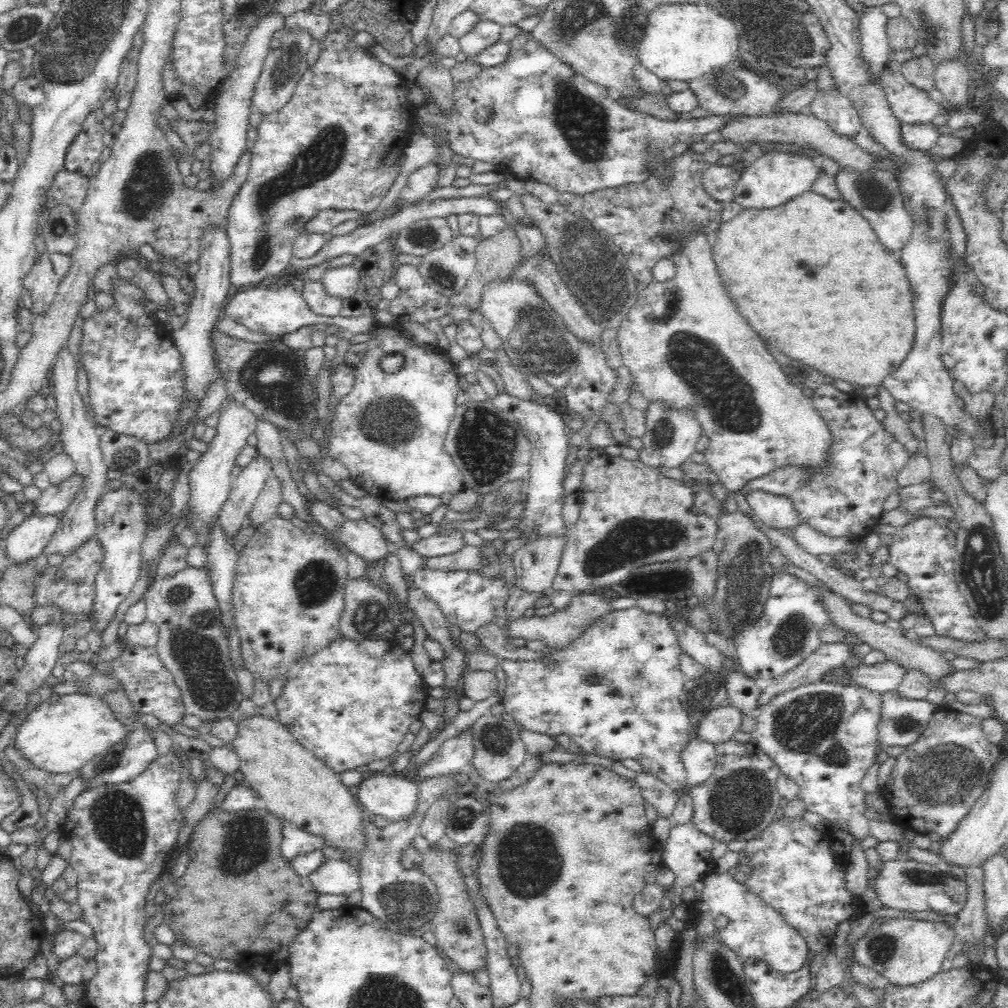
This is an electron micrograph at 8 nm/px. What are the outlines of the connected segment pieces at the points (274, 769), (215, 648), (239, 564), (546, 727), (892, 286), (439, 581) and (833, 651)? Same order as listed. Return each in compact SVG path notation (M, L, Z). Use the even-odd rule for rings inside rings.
M255 712L240 720L237 727L236 736L230 743L239 756L242 781L255 790L259 802L298 828L328 839L329 846L362 854L366 846L360 813L362 806L355 799L353 789L342 785L337 773L304 748L280 721Z
M186 567L168 576L153 578L142 598L145 600L147 619L158 626L158 642L154 648L164 668L174 677L183 698L185 714L196 715L203 721L230 717L238 709L243 695L232 663L228 630L224 627L222 609L208 572L204 568Z
M280 516L258 525L235 562L233 594L233 622L240 639L242 660L252 676L262 675L268 681L284 676L296 654L312 654L328 646L340 636L339 620L345 605L347 562L335 548L316 531L304 531L290 519Z
M634 605L632 608L625 608L624 610L613 610L586 623L578 638L573 639L568 646L545 648L543 657L539 659L501 660L502 670L504 670L506 676L506 689L501 704L504 706L505 715L518 721L526 730L548 734L553 737L556 737L558 734L566 734L568 738L571 738L571 742L577 744L587 754L604 756L604 758L610 758L610 760L620 761L632 758L642 765L644 772L658 777L675 791L678 789L686 790L688 787L687 774L685 766L681 761L681 754L688 742L690 742L690 738L688 736L688 711L682 706L679 697L686 679L679 663L679 656L682 652L676 633L670 627L670 622L668 622L668 618L663 613L648 613L638 605Z
M810 190L780 206L772 207L772 210L744 208L728 222L720 222L713 238L713 255L730 296L740 306L740 314L746 316L748 324L758 334L762 334L762 338L770 346L774 346L785 356L790 356L792 360L800 360L825 376L831 376L832 379L840 379L854 387L866 387L882 384L908 356L914 338L914 316L912 316L912 300L910 300L912 291L903 264L899 261L898 254L890 253L883 246L870 225L870 221L844 198L831 199Z
M425 567L414 574L412 583L438 605L450 624L460 627L462 632L474 633L484 623L502 624L506 619L505 606L512 589L508 589L504 577L486 578L480 572L469 570L448 571Z
M843 642L822 643L818 650L809 654L800 664L793 666L780 677L772 679L772 682L761 690L753 711L754 714L758 714L778 694L818 681L831 666L850 661L852 651L853 648Z

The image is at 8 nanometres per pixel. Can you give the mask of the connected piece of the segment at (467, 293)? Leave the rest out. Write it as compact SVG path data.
M505 223L504 228L499 233L493 234L488 238L482 238L476 245L475 267L469 276L464 290L450 297L450 306L466 305L472 309L478 309L480 306L481 289L488 282L494 279L503 279L510 277L510 274L524 262L522 243L516 233L516 225Z

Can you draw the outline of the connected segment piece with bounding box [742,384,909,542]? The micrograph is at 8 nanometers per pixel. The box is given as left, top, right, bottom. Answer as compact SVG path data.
M822 384L814 390L811 400L832 435L824 452L823 465L788 463L748 482L742 492L764 490L785 497L792 503L800 523L830 538L843 536L853 542L862 541L880 525L886 499L898 492L897 474L909 453L874 418L867 400L854 392L842 392L834 384Z

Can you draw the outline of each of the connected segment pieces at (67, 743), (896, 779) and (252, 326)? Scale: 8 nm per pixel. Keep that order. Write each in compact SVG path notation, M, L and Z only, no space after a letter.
M53 692L28 713L16 732L14 743L28 759L45 771L67 773L77 771L91 757L99 756L107 748L118 745L127 738L133 727L120 722L114 710L98 695Z
M954 709L938 710L937 712L934 712L931 719L927 722L927 728L932 728L932 734L922 733L920 738L917 738L912 744L909 744L906 747L906 750L897 756L890 776L884 783L883 795L884 798L886 798L886 801L888 801L888 809L890 809L890 813L894 815L894 819L896 819L896 822L901 826L906 829L913 829L917 833L927 834L930 831L935 831L940 834L940 837L943 839L948 838L949 834L953 834L955 828L959 825L960 820L968 814L968 811L975 805L976 800L979 799L982 789L988 784L995 762L1002 754L1000 744L996 745L986 739L986 736L980 727L980 722L981 719L976 718L971 714L966 714L965 712L960 712Z
M280 284L280 288L272 290L272 288L262 288L262 286L248 286L233 290L228 296L223 310L222 316L246 326L250 332L258 332L258 334L266 334L266 336L282 336L288 332L294 332L302 326L308 324L324 323L327 326L335 326L343 330L347 335L365 333L373 327L375 319L370 314L364 316L324 316L316 314L306 303L306 299L302 296L292 284Z

